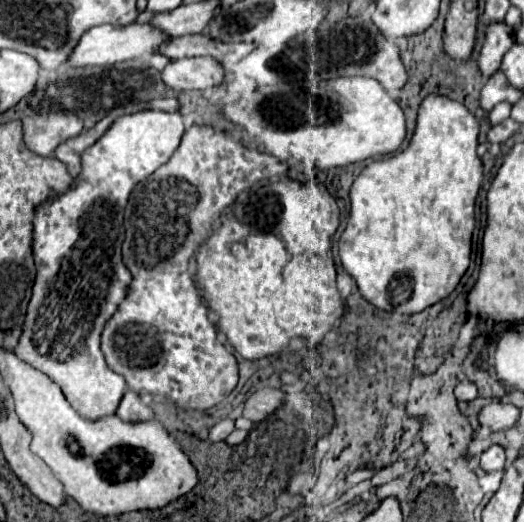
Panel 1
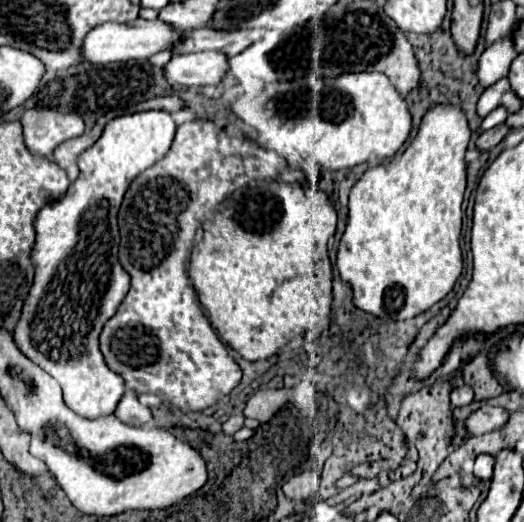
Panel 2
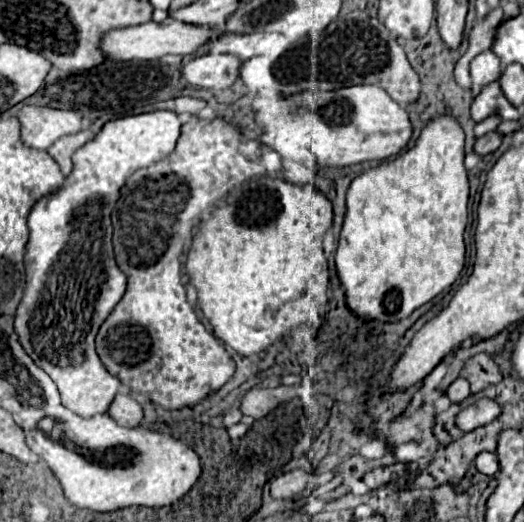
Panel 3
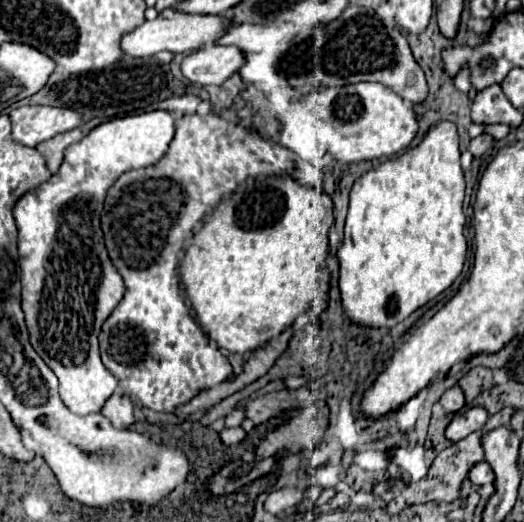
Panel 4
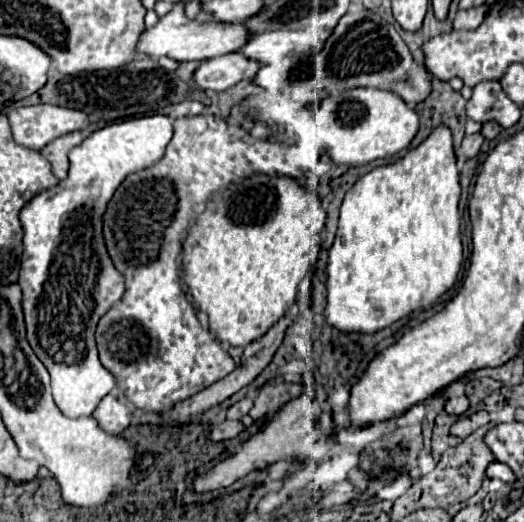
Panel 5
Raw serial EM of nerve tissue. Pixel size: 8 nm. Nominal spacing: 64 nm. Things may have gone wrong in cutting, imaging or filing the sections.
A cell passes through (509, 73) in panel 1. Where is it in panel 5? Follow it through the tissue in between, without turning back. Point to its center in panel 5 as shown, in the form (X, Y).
(518, 86)

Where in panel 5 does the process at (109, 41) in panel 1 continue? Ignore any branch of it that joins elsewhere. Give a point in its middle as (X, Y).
(184, 40)

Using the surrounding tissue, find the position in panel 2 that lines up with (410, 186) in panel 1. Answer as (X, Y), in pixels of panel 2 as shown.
(405, 189)

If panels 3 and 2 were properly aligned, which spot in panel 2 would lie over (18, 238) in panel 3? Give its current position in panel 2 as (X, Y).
(21, 241)

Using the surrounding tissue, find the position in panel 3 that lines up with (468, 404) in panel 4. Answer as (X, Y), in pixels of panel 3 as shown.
(472, 398)

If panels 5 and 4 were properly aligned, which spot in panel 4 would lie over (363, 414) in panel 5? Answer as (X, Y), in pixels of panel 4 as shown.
(362, 417)

